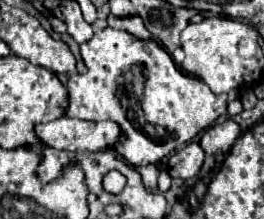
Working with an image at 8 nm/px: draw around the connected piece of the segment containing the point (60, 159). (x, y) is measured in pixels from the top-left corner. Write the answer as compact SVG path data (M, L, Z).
M44 148L44 152L42 152L42 162L40 162L40 166L38 166L38 176L40 176L40 180L50 182L50 180L58 178L58 174L62 174L62 170L64 170L70 162L76 162L76 160L78 160L76 154Z

